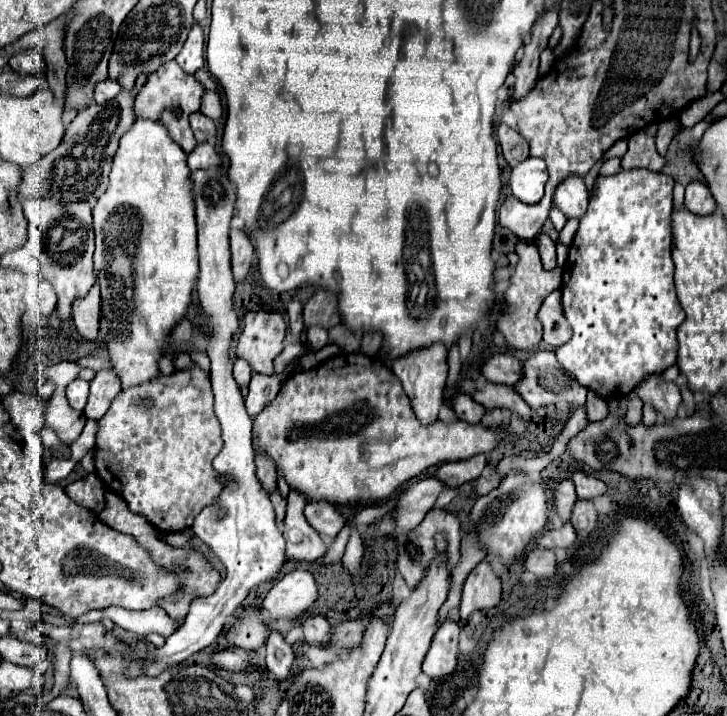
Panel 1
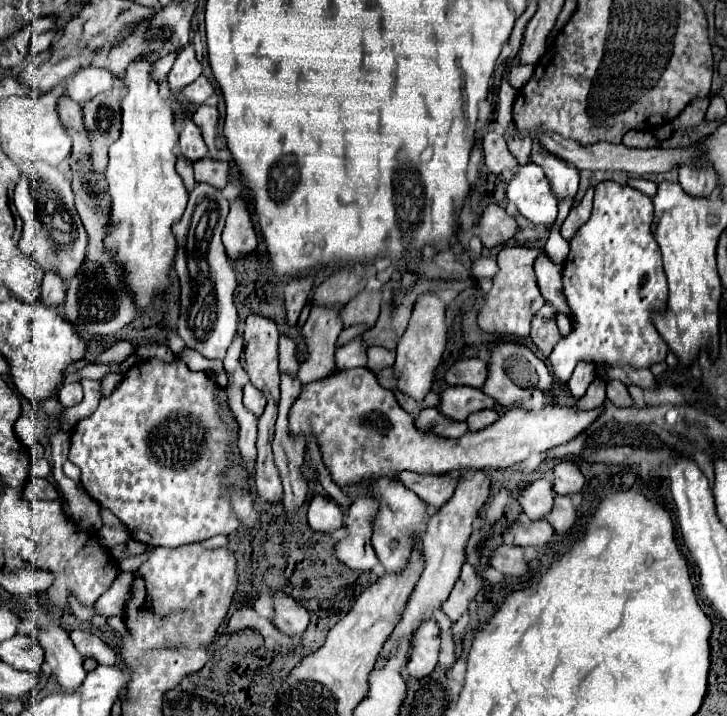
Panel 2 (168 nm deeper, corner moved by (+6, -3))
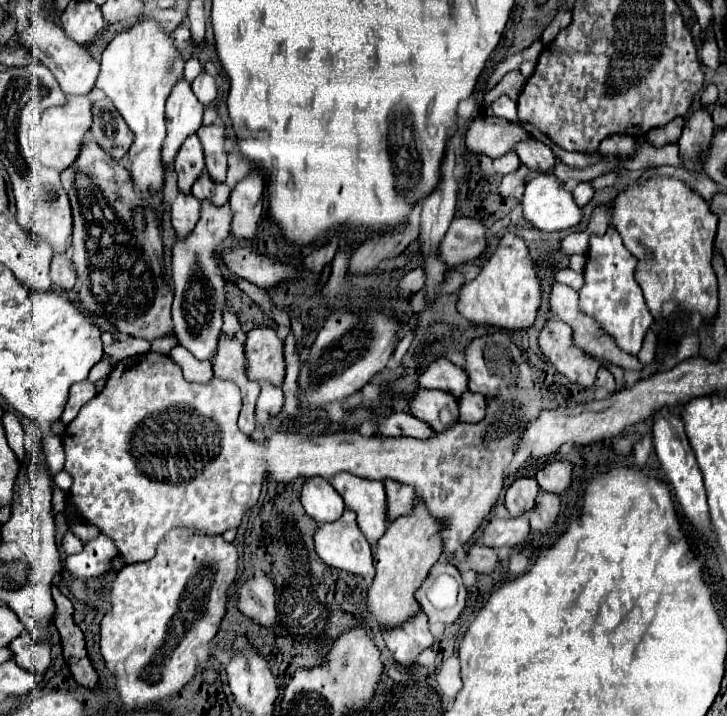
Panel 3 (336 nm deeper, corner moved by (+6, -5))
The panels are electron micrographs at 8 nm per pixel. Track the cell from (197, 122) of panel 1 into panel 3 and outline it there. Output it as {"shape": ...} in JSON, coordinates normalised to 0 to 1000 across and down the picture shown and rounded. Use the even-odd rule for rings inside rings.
{"shape":[[[265,187],[263,193],[257,193],[257,198],[249,204],[238,237],[243,240],[243,257],[246,257],[246,268],[260,271],[263,260],[268,257],[268,251],[274,249],[274,243],[279,243],[282,237],[282,226],[279,226],[279,204],[274,198],[274,193]]]}

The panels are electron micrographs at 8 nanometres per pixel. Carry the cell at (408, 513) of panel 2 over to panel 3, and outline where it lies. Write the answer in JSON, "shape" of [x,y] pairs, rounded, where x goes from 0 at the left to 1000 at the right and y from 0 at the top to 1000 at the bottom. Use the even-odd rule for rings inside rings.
{"shape":[[[469,659],[461,662],[453,676],[472,693],[475,707],[491,718],[502,751],[516,760],[535,735],[527,673]]]}

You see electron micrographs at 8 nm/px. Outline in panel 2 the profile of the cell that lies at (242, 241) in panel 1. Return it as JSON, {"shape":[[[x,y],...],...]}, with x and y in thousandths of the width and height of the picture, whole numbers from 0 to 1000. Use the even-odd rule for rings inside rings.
{"shape":[[[334,277],[318,282],[318,296],[307,318],[307,341],[315,363],[337,360],[354,346],[354,327],[348,321]]]}

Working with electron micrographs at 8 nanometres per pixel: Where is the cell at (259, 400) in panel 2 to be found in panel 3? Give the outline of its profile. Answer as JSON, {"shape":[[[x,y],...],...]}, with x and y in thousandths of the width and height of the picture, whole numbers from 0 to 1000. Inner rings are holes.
{"shape":[[[362,534],[356,559],[354,559],[354,573],[365,573],[370,578],[384,578],[389,573],[389,545],[384,539],[373,539],[370,534]]]}

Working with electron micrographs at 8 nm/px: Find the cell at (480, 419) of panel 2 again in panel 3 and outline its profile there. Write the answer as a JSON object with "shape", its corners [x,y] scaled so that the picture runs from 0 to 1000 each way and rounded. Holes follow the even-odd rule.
{"shape":[[[637,547],[631,556],[631,589],[659,589],[667,578],[667,553]]]}

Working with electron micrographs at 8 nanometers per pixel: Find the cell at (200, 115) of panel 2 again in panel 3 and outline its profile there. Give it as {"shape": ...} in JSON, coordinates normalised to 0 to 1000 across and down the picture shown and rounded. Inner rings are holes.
{"shape":[[[276,176],[271,184],[279,209],[282,209],[282,232],[285,243],[293,254],[309,254],[312,243],[312,212],[309,212],[309,187],[307,176]]]}

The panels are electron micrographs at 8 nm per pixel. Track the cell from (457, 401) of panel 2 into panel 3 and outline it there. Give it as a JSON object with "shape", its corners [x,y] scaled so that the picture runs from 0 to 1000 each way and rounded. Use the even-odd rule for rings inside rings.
{"shape":[[[571,542],[568,556],[563,559],[563,575],[590,592],[596,598],[596,603],[609,603],[615,595],[604,589],[604,575],[609,570],[615,570],[620,575],[623,584],[629,584],[629,556],[623,556],[620,550],[612,550],[607,545],[585,545],[585,542]]]}

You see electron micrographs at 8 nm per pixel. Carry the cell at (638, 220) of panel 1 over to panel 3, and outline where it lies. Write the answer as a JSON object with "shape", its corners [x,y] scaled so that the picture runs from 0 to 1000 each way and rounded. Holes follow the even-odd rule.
{"shape":[[[840,316],[829,330],[813,330],[807,369],[802,380],[805,397],[796,405],[799,433],[810,441],[818,441],[829,461],[835,461],[846,472],[849,483],[865,494],[876,494],[882,489],[884,469],[898,450],[884,408],[873,394],[873,372],[873,358],[857,344],[851,324]]]}

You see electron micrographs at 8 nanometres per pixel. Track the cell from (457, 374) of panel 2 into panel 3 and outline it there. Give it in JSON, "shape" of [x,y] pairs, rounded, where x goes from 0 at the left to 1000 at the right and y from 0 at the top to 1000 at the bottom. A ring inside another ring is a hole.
{"shape":[[[609,500],[590,506],[590,511],[576,522],[574,534],[579,542],[609,545],[609,547],[623,550],[626,556],[631,556],[637,547],[642,547],[640,517]]]}

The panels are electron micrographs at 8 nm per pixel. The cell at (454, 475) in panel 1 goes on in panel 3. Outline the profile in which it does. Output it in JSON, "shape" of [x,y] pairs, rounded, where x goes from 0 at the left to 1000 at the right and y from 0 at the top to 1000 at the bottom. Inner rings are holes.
{"shape":[[[527,670],[532,687],[532,726],[541,729],[543,723],[560,718],[571,704],[571,684],[560,676],[543,670]]]}

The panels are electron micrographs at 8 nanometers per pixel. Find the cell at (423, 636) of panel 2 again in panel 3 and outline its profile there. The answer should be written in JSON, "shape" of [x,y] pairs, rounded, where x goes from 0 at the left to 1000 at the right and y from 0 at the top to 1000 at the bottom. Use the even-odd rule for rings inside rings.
{"shape":[[[574,855],[554,872],[527,877],[524,885],[543,922],[560,933],[579,908],[593,905],[596,899],[596,885],[587,877],[587,860],[582,855]]]}

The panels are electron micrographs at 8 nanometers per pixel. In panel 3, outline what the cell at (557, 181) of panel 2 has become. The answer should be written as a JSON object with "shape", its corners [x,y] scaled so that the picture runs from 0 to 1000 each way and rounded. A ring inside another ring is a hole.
{"shape":[[[733,193],[711,198],[706,209],[714,218],[717,229],[725,232],[728,237],[752,240],[758,235],[758,226],[763,226],[763,215],[758,212],[758,207],[741,196],[733,196]]]}

